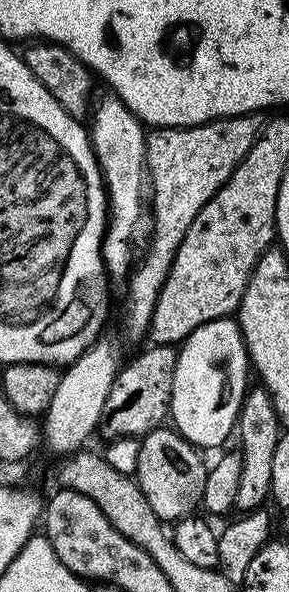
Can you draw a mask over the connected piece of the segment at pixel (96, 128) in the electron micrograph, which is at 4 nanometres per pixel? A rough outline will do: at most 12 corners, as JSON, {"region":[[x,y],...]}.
{"region":[[119,97],[88,132],[108,198],[102,263],[125,278],[148,229],[147,130]]}

